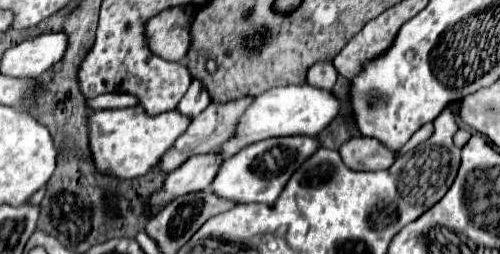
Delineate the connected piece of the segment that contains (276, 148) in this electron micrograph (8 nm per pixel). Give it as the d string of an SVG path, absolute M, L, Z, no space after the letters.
M286 136L286 138L268 138L266 142L254 142L254 146L246 146L234 156L226 158L220 172L216 174L212 182L212 190L220 198L228 198L234 202L262 202L262 204L274 204L284 190L286 182L320 148L318 138L306 138L306 136Z

